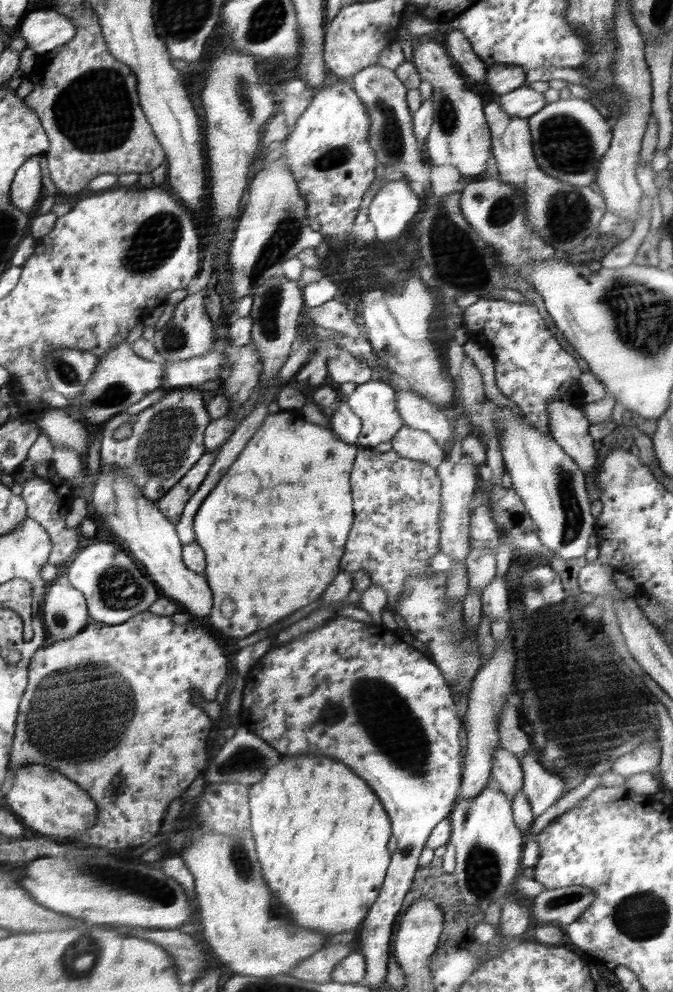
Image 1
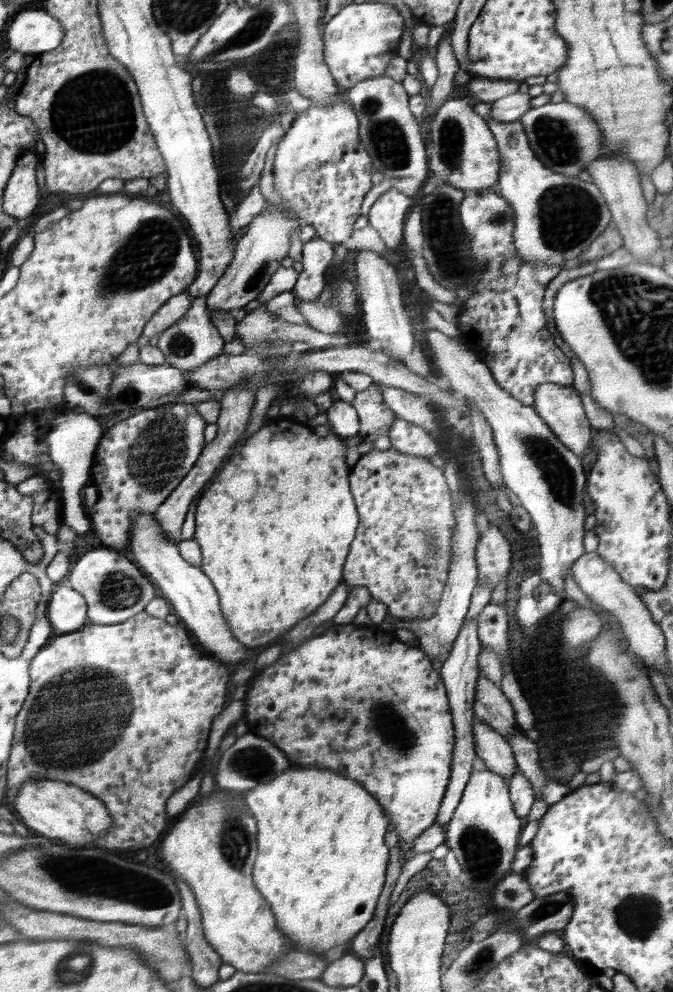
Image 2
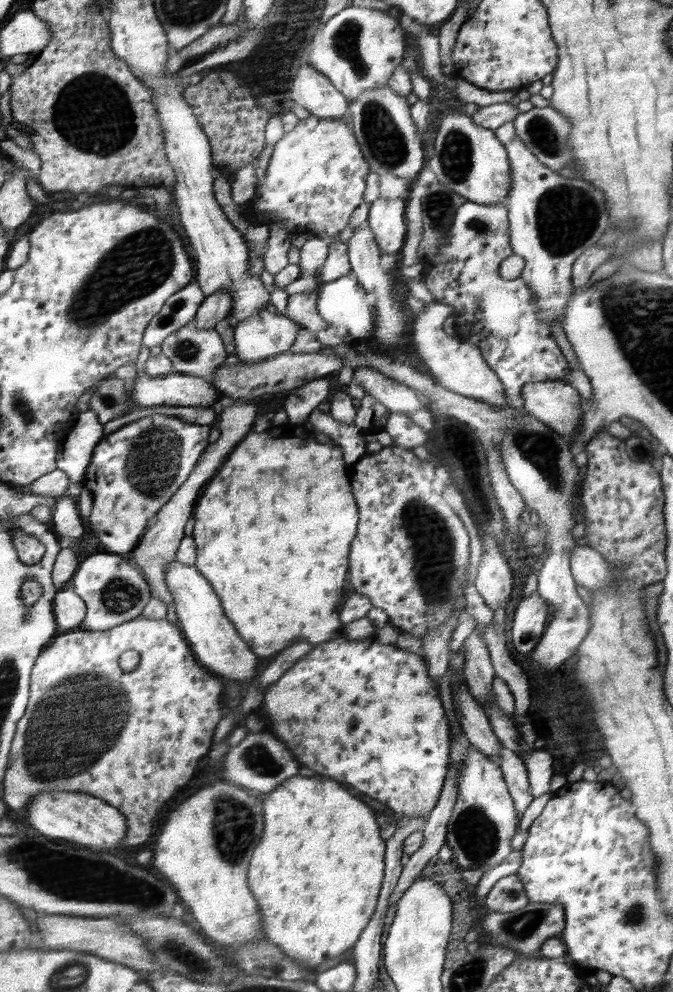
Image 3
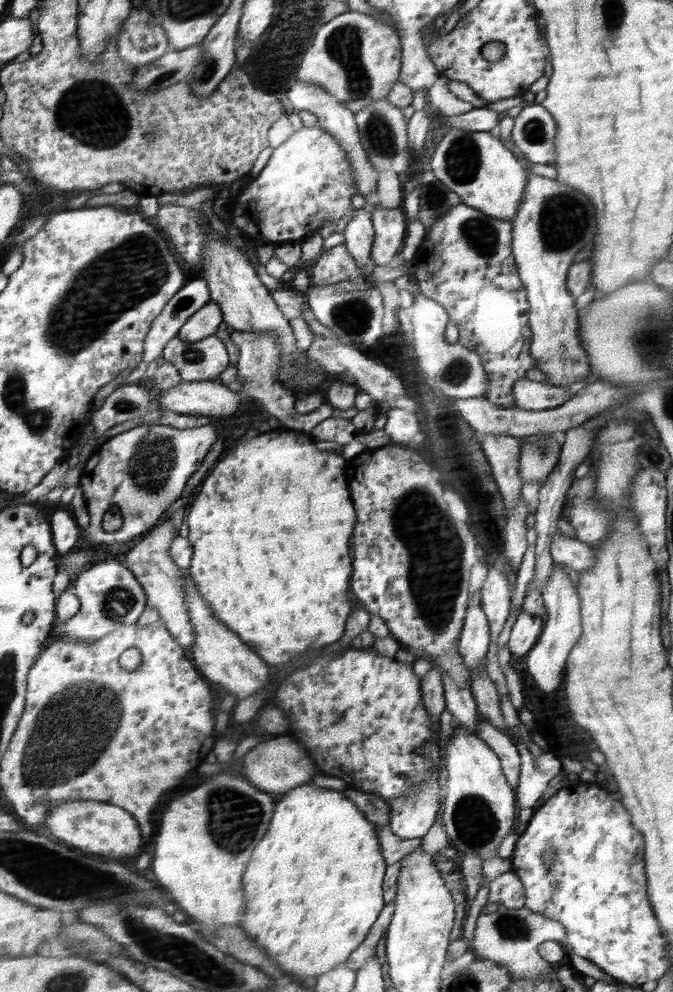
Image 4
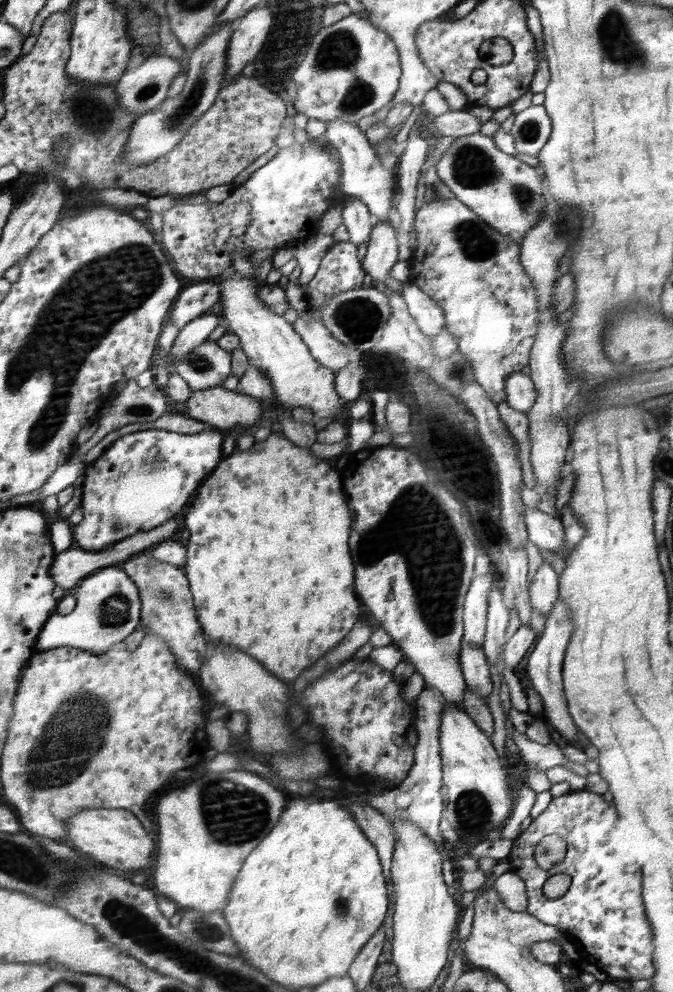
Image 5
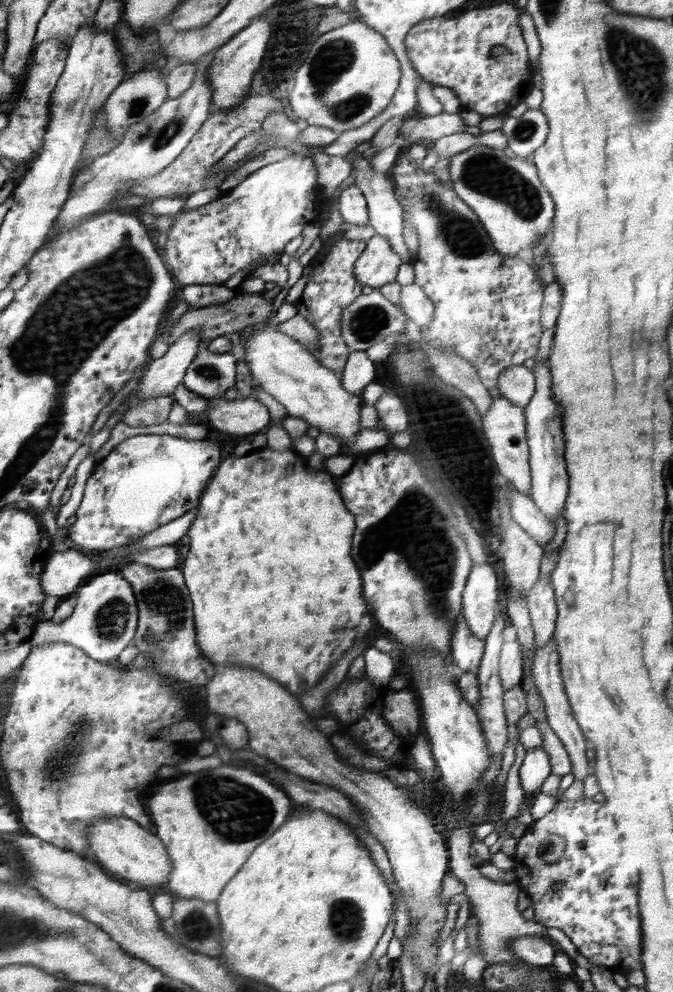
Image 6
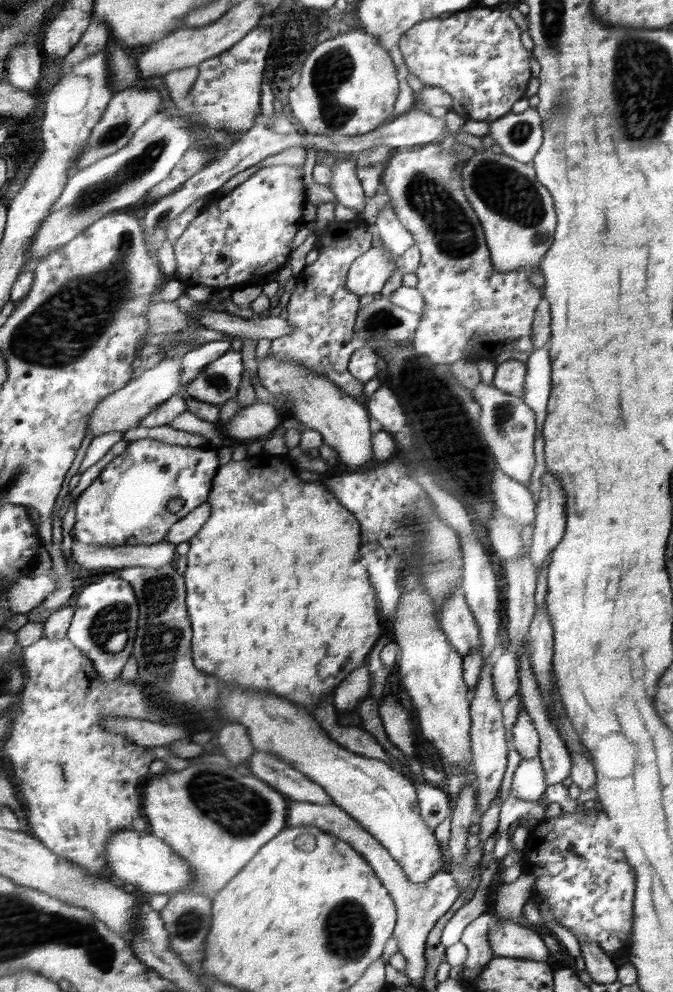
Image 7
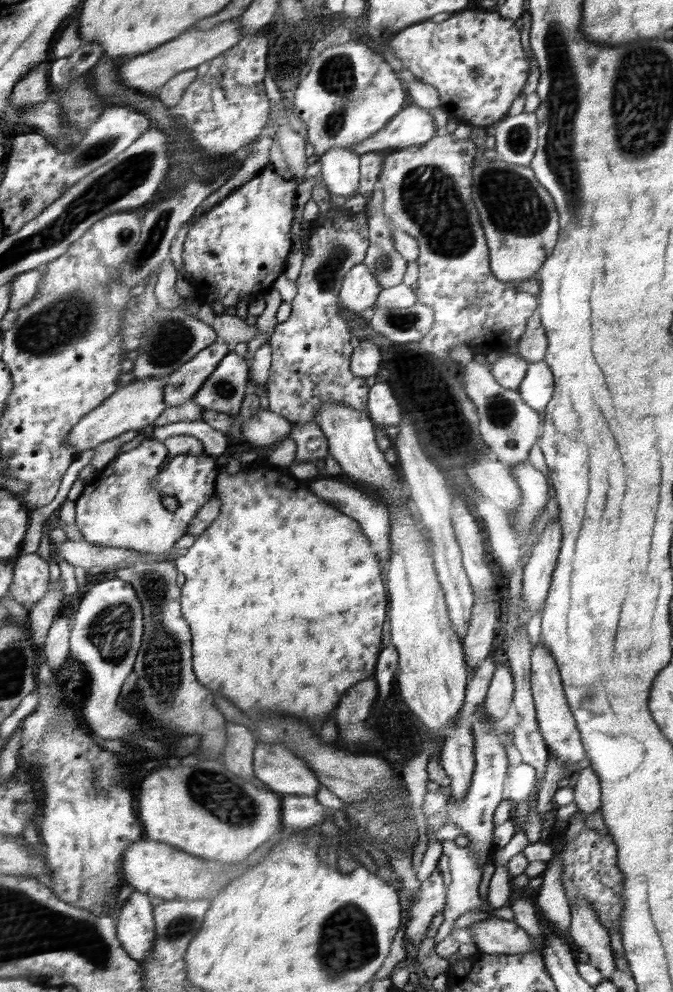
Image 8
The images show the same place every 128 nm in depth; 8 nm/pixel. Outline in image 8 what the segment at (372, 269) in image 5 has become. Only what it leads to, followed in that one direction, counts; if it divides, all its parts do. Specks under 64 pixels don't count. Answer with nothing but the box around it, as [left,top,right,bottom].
[341,261,382,314]

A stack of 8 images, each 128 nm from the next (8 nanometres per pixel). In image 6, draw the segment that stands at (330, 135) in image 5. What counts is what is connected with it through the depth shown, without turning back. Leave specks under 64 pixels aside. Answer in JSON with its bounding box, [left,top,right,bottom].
[351,150,410,262]

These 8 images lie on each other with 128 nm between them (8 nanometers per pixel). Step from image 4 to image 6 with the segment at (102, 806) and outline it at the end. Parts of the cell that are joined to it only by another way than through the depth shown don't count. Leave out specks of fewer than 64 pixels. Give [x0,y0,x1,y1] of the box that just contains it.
[88,817,174,886]

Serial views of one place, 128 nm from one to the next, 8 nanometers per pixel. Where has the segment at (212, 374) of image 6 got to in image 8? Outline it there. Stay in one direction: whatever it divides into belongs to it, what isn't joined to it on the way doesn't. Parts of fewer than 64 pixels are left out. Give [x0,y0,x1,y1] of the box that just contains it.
[196,350,248,416]

